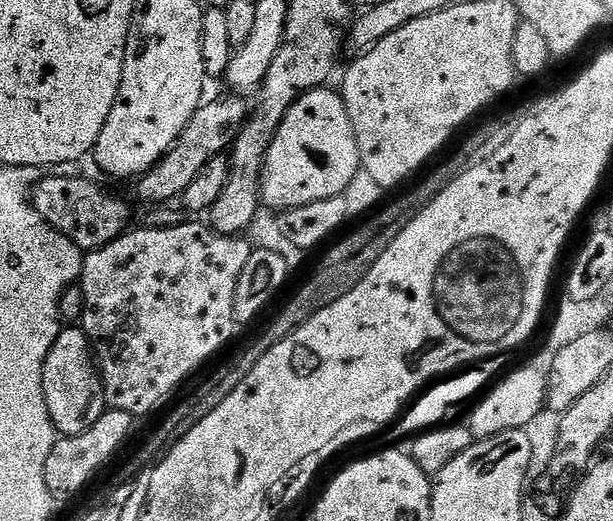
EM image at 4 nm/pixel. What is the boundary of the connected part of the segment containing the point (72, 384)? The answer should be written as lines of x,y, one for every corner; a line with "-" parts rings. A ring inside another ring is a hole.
62,329
55,344
51,344
47,360
43,364
43,396
47,400
47,412
51,416
53,427
61,436
87,432
87,428
91,428
91,424
95,424
95,420
105,414
107,407
103,384
84,330

